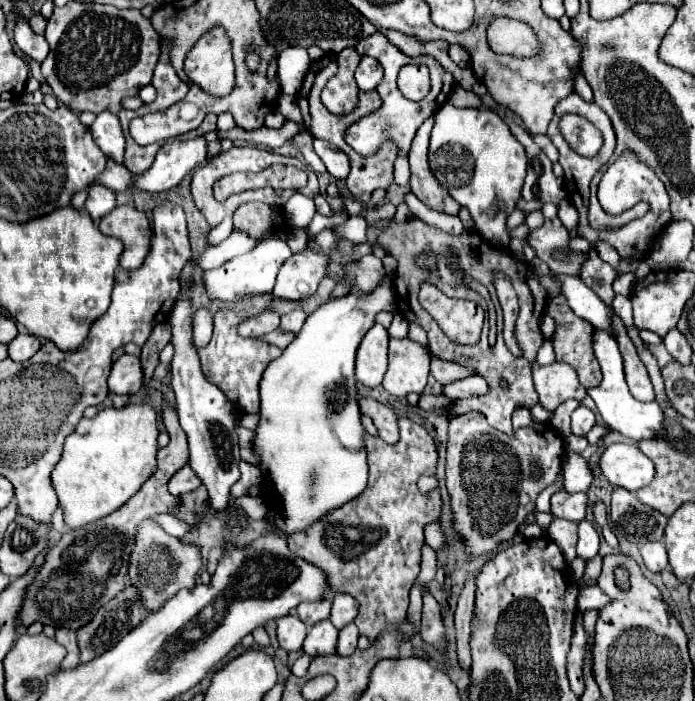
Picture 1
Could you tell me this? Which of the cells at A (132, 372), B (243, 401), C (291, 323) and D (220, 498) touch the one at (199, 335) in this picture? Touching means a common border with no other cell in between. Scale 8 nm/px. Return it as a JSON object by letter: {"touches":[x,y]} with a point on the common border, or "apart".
{"A":"apart","B":{"touches":[211,335]},"C":"apart","D":{"touches":[192,336]}}

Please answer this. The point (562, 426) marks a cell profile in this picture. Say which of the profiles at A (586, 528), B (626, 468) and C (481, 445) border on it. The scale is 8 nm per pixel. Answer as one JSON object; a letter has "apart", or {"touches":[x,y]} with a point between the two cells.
{"A":"apart","B":"apart","C":{"touches":[555,430]}}

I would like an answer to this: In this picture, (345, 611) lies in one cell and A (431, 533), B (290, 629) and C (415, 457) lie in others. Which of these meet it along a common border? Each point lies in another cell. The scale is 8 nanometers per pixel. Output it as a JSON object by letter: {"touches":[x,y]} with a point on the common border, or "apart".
{"A":"apart","B":"apart","C":{"touches":[354,598]}}

